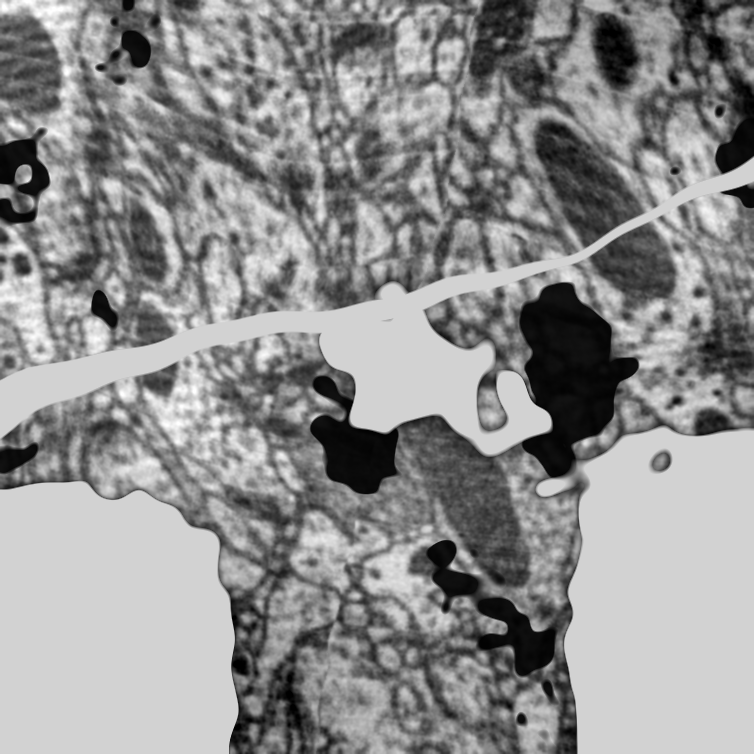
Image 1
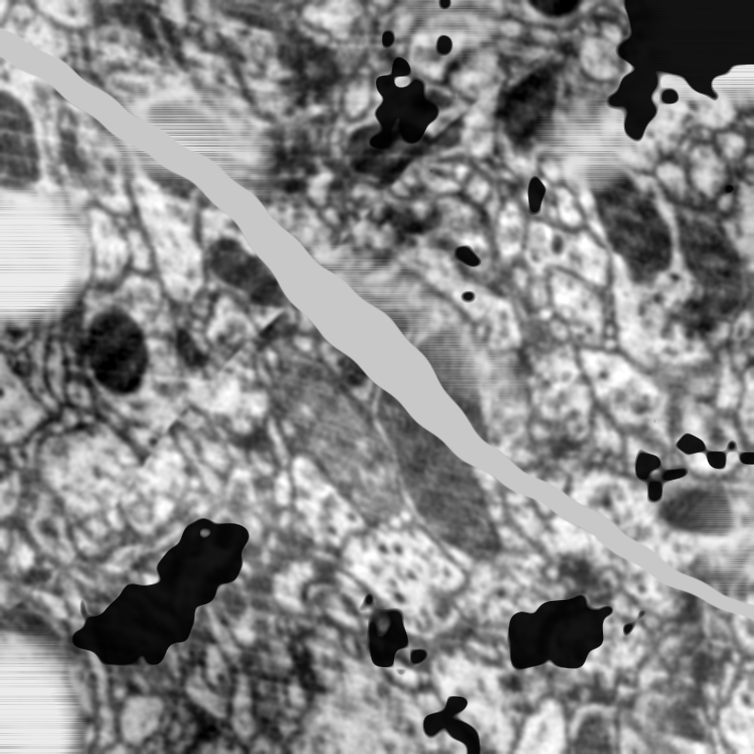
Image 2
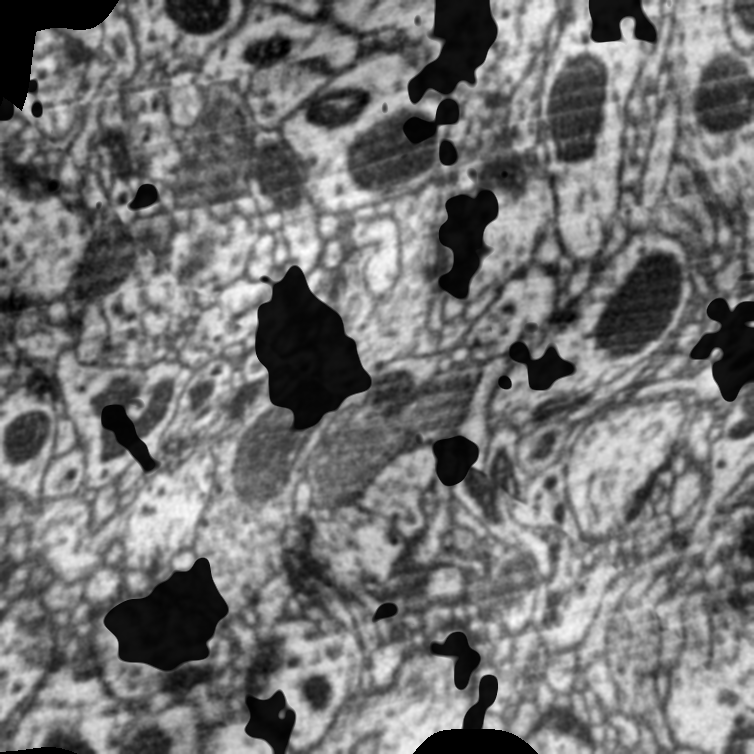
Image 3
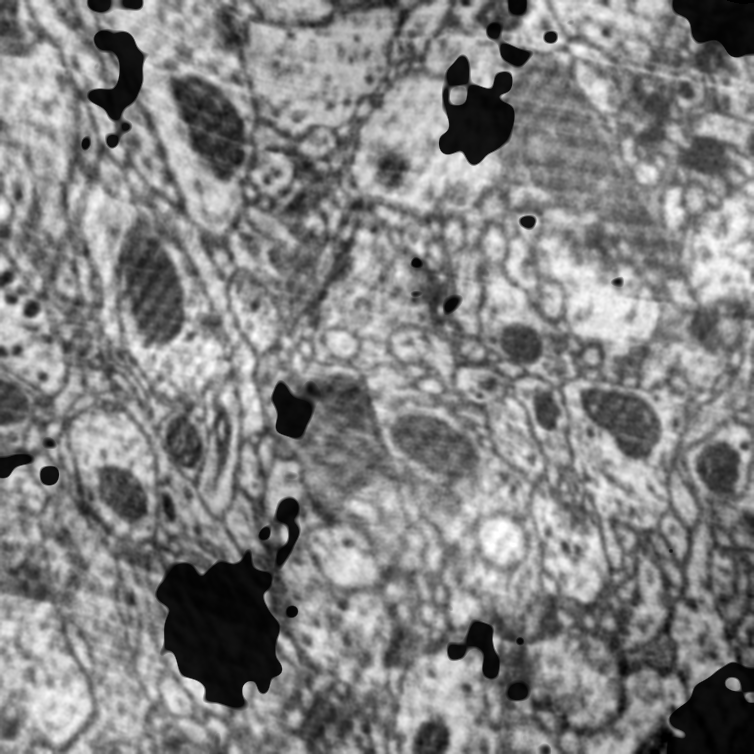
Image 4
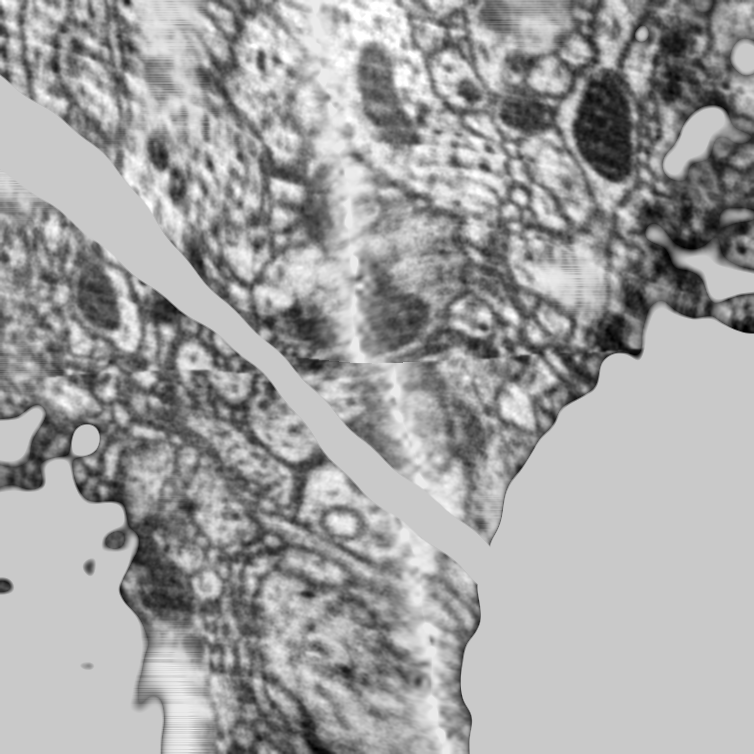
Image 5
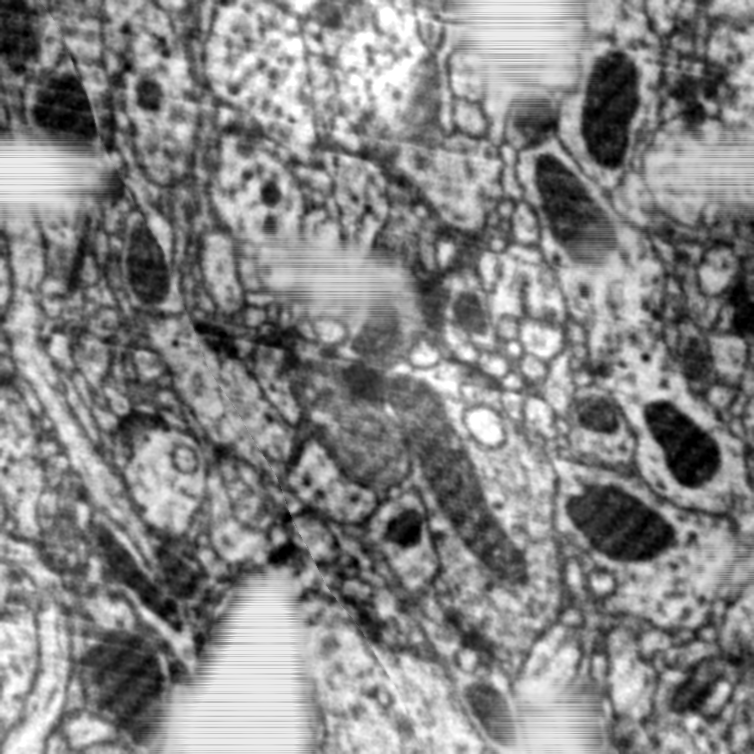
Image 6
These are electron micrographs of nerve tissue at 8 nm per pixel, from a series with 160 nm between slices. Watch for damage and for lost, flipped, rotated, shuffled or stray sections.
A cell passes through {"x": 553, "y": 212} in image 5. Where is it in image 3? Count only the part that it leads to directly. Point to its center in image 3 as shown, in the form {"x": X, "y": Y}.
{"x": 260, "y": 265}

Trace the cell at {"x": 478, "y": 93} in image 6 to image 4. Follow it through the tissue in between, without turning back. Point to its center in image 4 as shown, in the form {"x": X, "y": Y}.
{"x": 487, "y": 67}

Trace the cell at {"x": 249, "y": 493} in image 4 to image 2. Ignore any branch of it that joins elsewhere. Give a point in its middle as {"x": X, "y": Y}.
{"x": 322, "y": 513}

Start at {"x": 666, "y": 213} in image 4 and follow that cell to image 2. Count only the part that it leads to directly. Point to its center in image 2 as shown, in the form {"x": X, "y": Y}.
{"x": 708, "y": 171}

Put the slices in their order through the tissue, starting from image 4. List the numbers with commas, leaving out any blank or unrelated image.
4, 3, 2, 1, 6, 5

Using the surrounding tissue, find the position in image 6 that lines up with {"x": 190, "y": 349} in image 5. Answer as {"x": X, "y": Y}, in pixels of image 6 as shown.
{"x": 226, "y": 290}

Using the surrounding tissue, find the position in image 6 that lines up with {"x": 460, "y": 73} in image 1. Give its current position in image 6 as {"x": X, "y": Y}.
{"x": 475, "y": 86}

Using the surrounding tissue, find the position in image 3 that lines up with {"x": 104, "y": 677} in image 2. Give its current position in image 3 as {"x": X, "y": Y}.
{"x": 647, "y": 665}

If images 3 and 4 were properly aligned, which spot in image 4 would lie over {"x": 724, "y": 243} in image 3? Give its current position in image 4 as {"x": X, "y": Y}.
{"x": 87, "y": 247}

